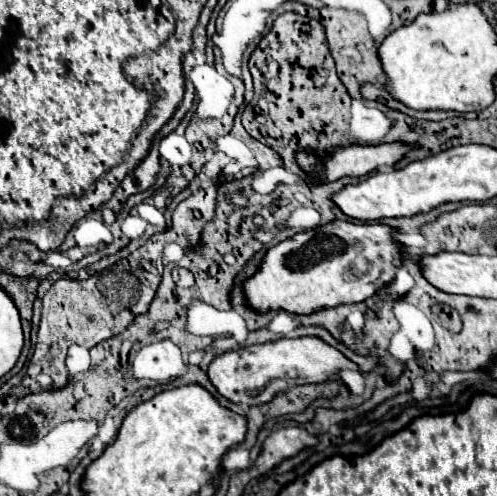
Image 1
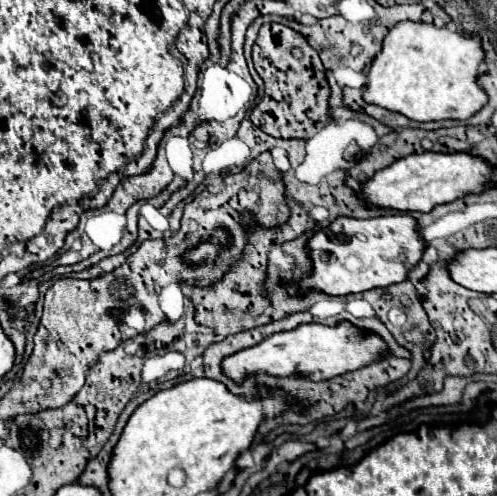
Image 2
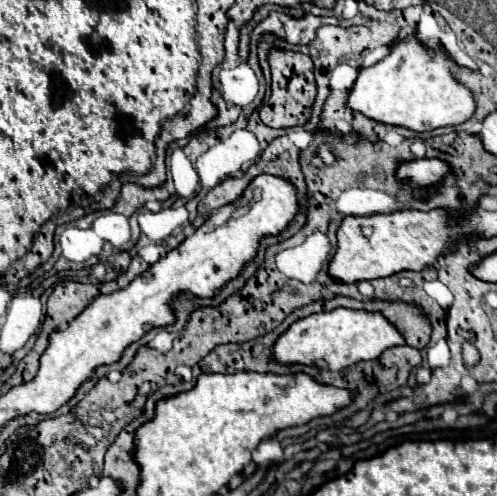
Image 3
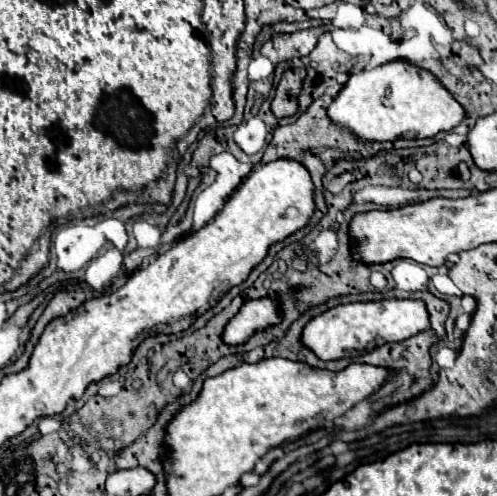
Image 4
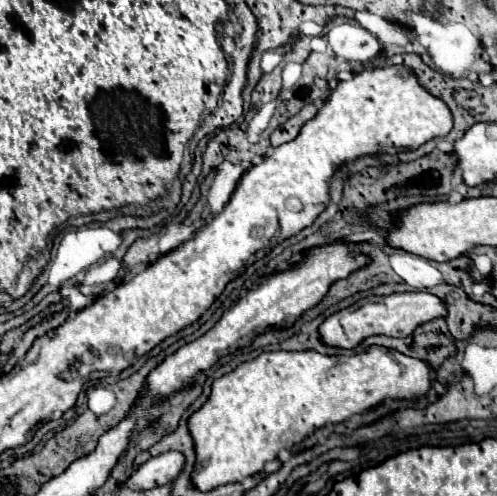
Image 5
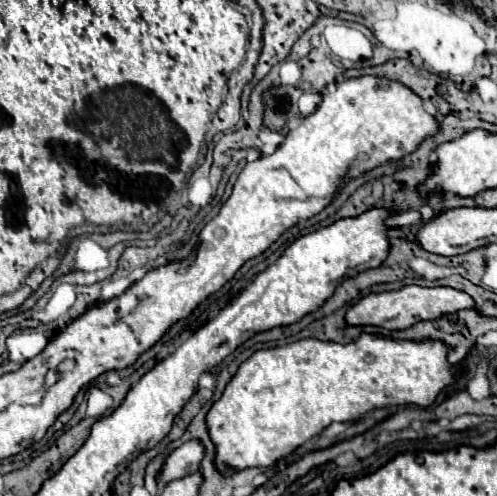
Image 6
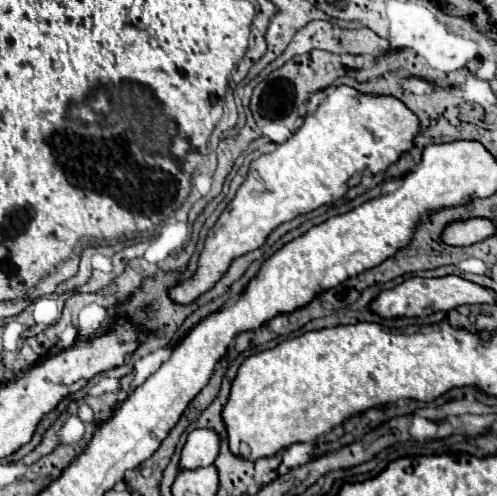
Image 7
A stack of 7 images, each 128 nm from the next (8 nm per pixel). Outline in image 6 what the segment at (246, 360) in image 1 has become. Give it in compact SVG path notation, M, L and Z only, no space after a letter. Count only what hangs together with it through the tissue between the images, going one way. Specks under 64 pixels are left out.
M404 286L392 292L368 294L358 304L346 312L346 324L350 326L380 326L386 330L406 330L420 320L436 320L446 314L454 314L464 308L474 308L474 300L454 288L422 288L422 286Z

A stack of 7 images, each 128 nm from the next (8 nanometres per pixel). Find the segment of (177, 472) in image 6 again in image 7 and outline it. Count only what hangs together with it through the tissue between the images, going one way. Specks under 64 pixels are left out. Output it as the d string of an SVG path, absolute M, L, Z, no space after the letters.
M208 428L192 430L182 448L180 470L210 466L218 456L218 446L220 446L220 442L218 442L218 436L214 434L214 430L208 430Z

